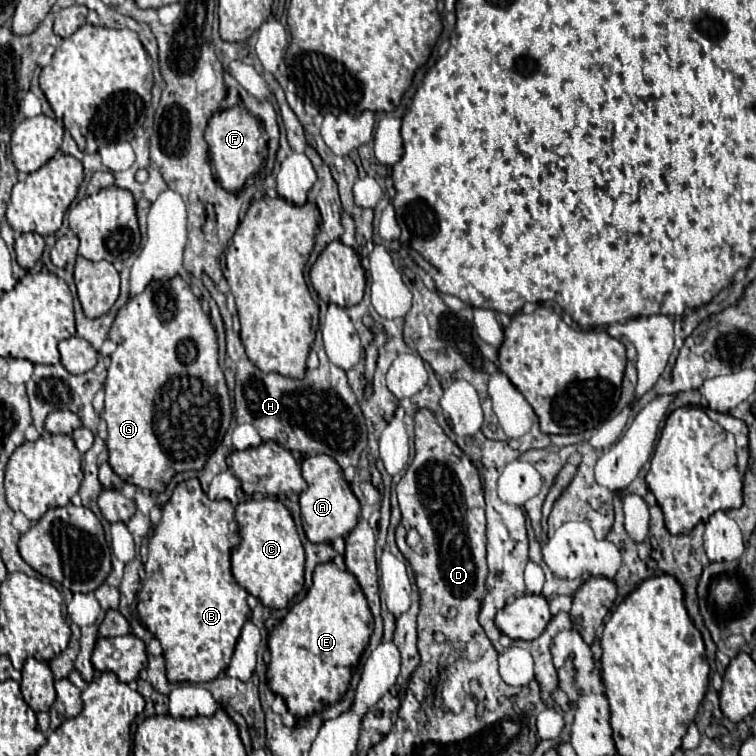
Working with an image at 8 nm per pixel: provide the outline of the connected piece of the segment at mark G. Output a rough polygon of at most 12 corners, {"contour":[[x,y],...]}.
{"contour":[[190,282],[118,310],[108,462],[162,492],[232,418]]}

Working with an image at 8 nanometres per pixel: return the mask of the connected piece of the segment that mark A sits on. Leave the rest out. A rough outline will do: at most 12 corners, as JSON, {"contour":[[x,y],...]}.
{"contour":[[334,458],[302,460],[302,528],[344,538],[360,504]]}

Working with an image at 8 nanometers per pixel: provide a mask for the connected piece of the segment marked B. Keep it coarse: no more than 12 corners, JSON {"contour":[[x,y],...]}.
{"contour":[[176,484],[136,596],[172,684],[214,680],[250,618],[234,506]]}

